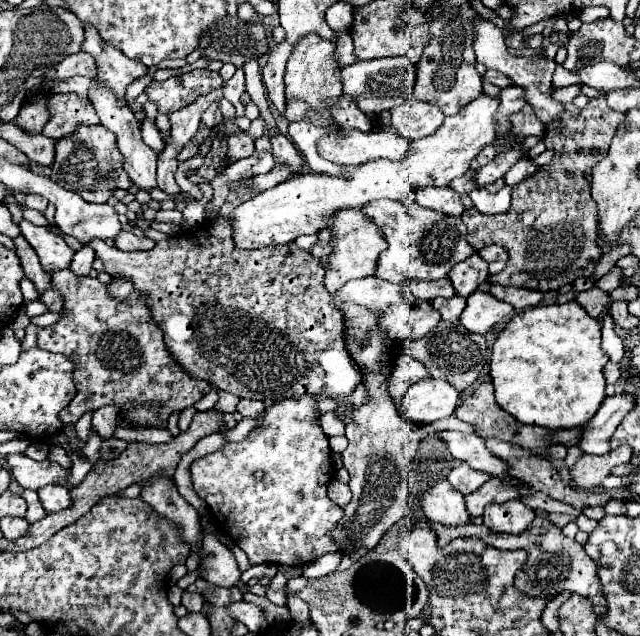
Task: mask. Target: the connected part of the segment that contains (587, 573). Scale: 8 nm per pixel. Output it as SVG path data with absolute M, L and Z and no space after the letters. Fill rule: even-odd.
M538 516L528 530L532 532L534 544L526 548L528 562L524 568L520 568L520 572L514 578L514 588L518 588L518 592L522 592L524 596L534 596L534 598L542 596L546 600L552 600L554 596L562 592L576 592L592 600L602 592L594 562L574 538L564 536L560 528L556 528L548 518L542 518L542 516ZM540 530L544 530L542 540L540 540Z

